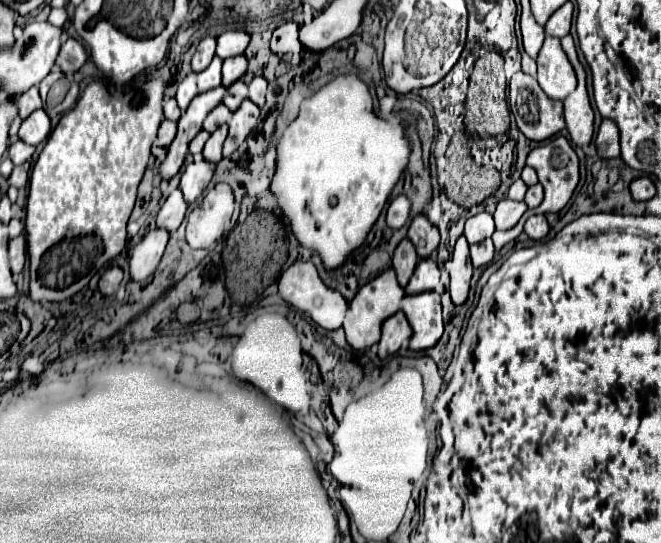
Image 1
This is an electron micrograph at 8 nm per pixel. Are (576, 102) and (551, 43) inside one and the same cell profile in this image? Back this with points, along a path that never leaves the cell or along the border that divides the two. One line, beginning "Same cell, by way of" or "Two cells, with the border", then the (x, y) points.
Two cells, with the border (560, 40), (561, 47), (565, 55), (567, 55), (567, 59), (569, 59), (574, 67), (577, 78), (576, 89), (563, 102)

